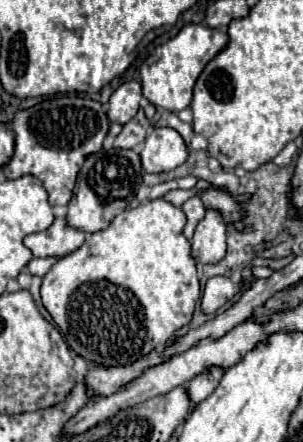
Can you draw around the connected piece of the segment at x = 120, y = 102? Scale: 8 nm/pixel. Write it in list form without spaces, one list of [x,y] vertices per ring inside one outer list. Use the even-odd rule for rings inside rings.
[[[131,80],[131,82],[121,84],[109,98],[109,110],[107,110],[109,120],[117,124],[127,124],[137,114],[141,98],[143,94],[141,94],[139,82]]]

